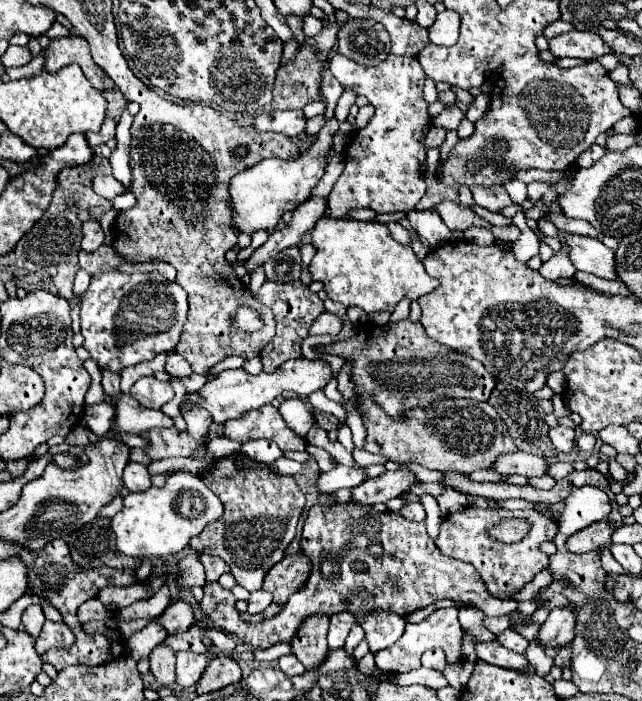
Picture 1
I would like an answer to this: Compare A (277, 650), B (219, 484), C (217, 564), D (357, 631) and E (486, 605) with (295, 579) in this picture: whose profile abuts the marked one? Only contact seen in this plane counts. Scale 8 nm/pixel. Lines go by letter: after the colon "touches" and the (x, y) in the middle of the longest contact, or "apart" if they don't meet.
A: apart
B: touches (269, 570)
C: apart
D: apart
E: touches (293, 593)

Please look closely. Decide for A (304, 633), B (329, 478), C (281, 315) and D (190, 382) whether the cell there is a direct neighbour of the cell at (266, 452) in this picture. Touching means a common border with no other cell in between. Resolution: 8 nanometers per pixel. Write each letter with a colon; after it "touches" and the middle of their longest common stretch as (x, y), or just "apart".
A: apart
B: apart
C: apart
D: apart

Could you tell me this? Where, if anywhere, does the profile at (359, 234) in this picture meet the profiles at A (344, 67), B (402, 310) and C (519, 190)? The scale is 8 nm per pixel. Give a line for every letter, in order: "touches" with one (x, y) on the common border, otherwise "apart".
A: touches (334, 216)
B: touches (400, 300)
C: apart

